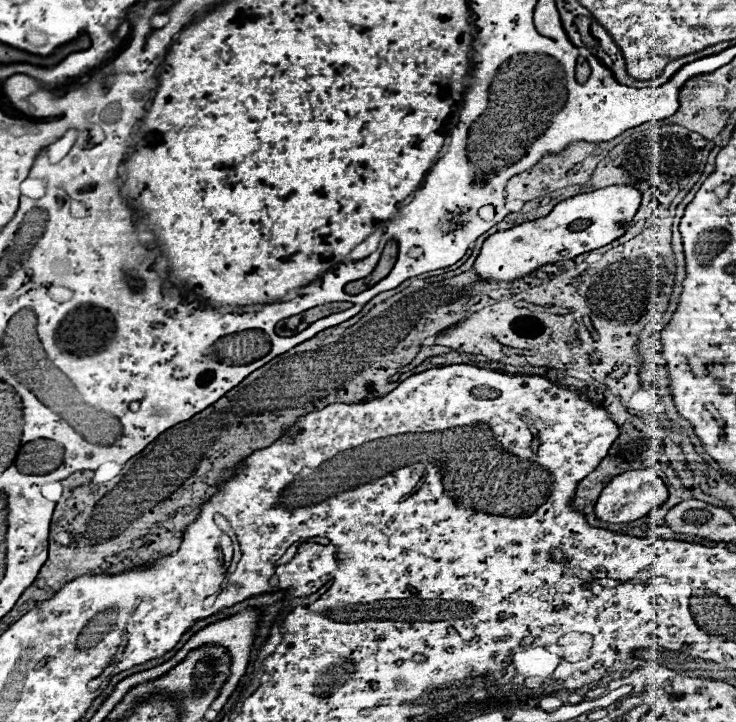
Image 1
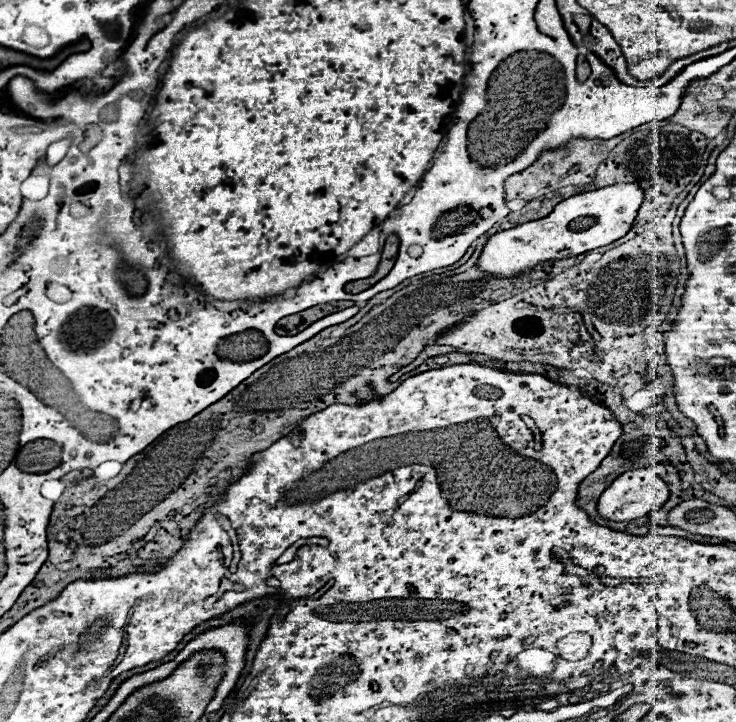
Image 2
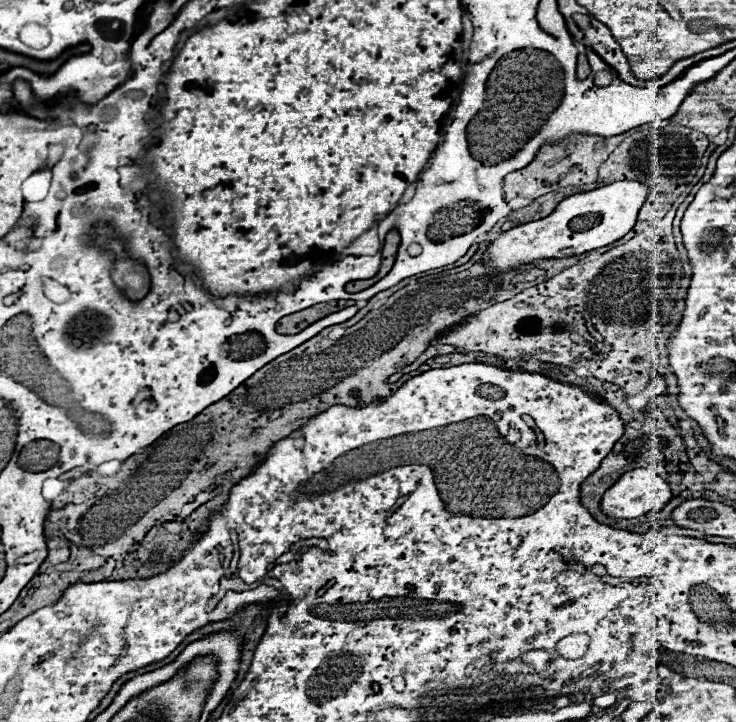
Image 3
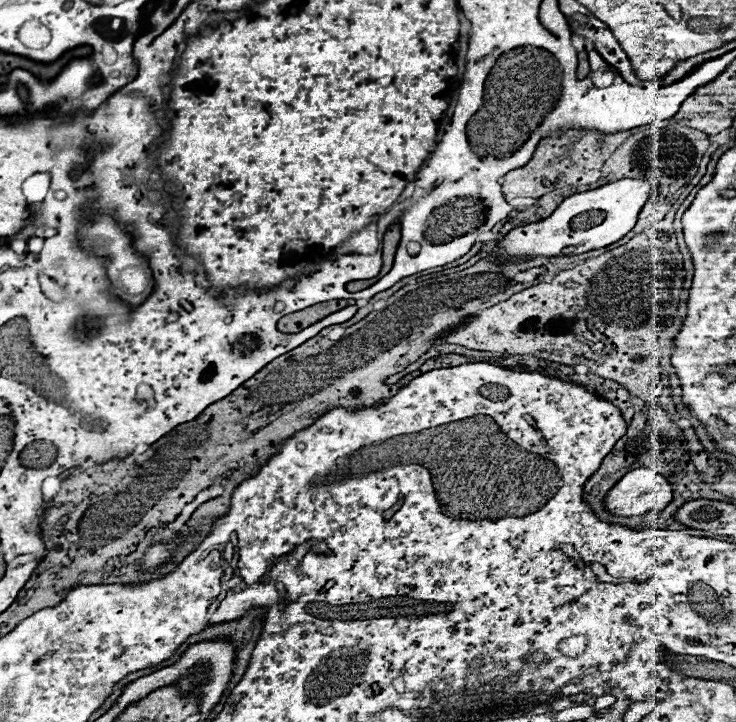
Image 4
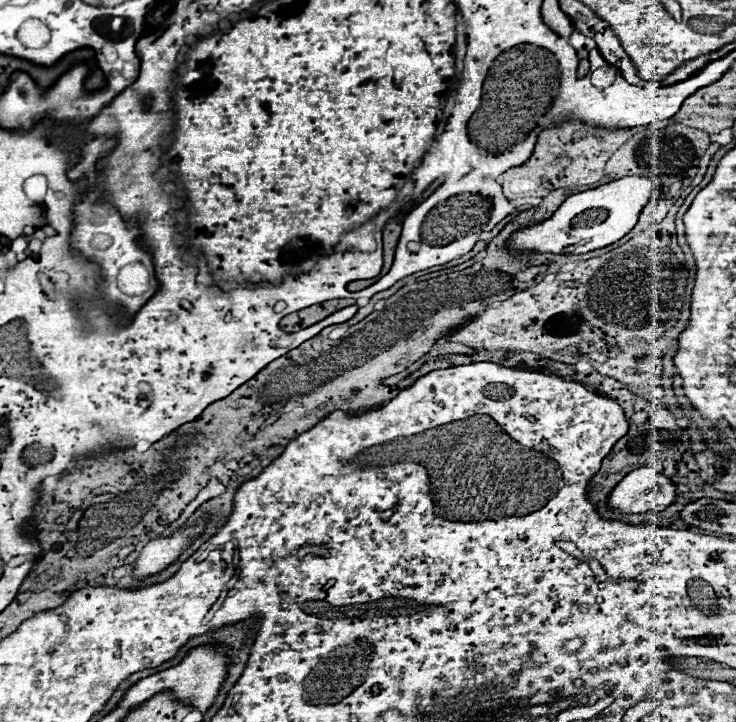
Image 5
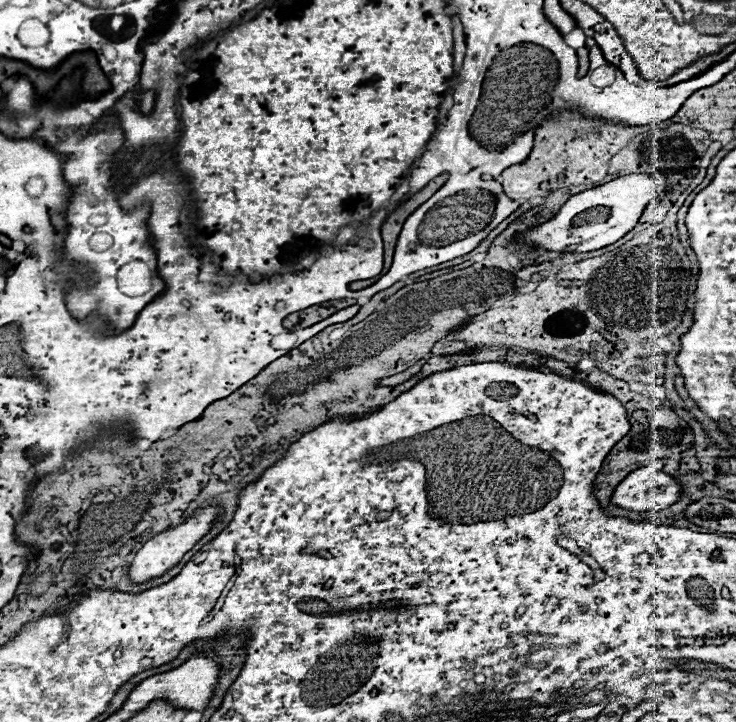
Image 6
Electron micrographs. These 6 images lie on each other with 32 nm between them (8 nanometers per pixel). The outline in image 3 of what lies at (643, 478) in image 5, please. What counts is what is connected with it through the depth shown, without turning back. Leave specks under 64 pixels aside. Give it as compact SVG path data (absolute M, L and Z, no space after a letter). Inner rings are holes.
M648 468L622 474L602 496L602 512L612 518L638 518L664 508L672 498L670 484Z

